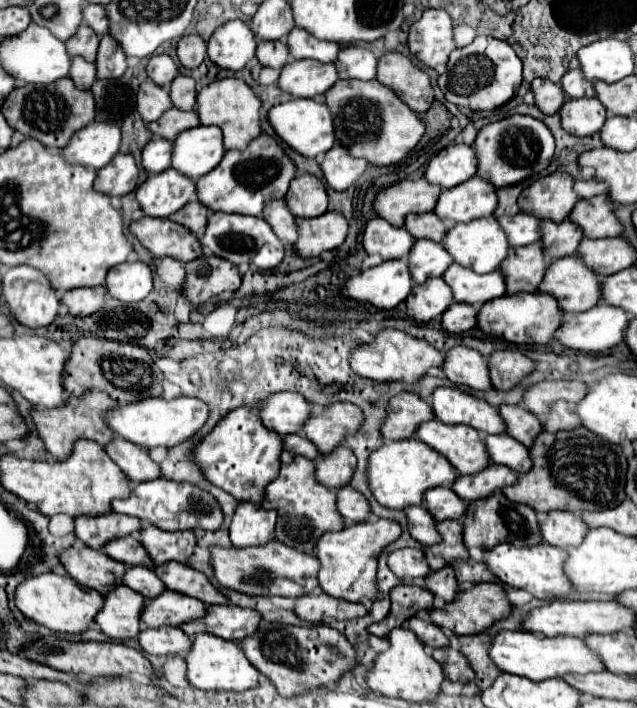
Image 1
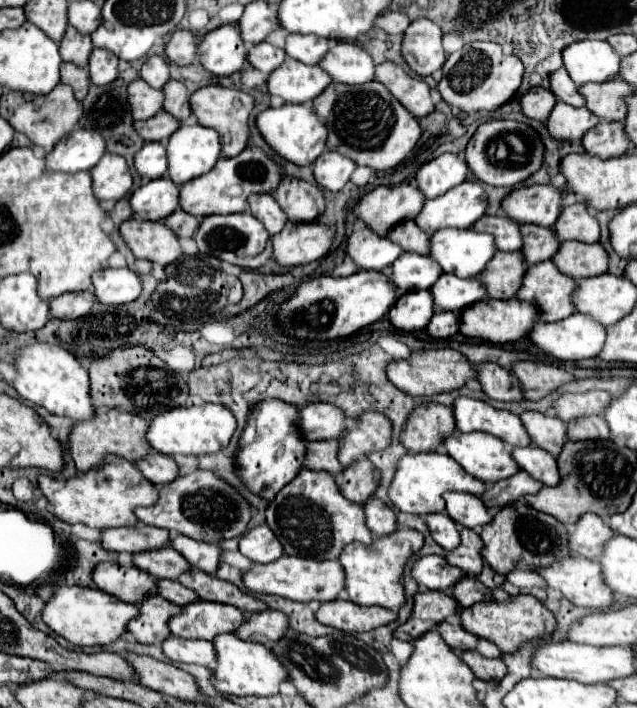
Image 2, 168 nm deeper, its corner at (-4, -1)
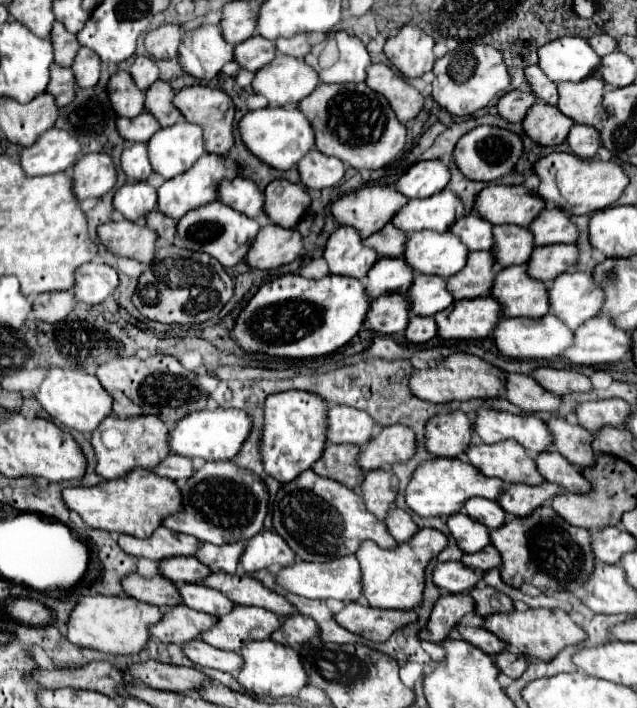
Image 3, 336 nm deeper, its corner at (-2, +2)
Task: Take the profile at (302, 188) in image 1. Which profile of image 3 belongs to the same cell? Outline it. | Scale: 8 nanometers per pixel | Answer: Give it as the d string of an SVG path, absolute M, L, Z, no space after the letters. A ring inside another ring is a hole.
M273 180L265 188L265 212L273 224L283 228L295 228L305 210L311 204L311 196L301 184L293 184L289 180ZM281 186L281 194L273 194L273 188Z

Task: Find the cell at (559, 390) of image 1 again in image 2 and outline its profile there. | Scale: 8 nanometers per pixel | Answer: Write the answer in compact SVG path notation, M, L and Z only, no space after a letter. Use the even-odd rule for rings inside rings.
M587 391L587 393L579 393L579 395L567 393L555 401L553 409L559 419L563 419L565 423L573 423L581 417L603 415L605 409L609 407L611 399L613 397L607 391Z

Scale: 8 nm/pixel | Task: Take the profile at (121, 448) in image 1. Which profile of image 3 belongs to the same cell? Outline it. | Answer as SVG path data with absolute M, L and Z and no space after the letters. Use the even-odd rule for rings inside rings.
M169 454L161 464L153 468L153 472L175 482L185 482L193 474L193 466L191 466L191 460L187 460L185 456Z

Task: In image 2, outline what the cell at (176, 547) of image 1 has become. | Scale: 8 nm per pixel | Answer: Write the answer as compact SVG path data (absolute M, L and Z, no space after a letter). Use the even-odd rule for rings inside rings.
M173 535L171 547L177 549L195 569L201 569L211 575L219 569L223 559L223 549L219 545L193 541L191 537L185 537L185 535Z

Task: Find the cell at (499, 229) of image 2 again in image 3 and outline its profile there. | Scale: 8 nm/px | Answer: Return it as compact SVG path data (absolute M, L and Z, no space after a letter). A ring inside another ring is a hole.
M463 216L451 226L469 250L493 250L493 224L481 216Z

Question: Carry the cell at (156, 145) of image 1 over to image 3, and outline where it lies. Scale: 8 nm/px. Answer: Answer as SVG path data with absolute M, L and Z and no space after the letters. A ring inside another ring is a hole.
M131 144L123 150L121 156L121 168L127 174L129 182L139 182L139 180L147 180L153 172L151 162L147 158L147 146L145 144Z

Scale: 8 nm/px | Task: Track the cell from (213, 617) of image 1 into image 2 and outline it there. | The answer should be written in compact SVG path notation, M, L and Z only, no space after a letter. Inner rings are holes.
M265 609L261 613L251 613L249 621L243 623L241 629L237 629L237 635L241 639L267 645L271 641L279 641L281 637L285 637L287 629L289 629L289 617L285 613Z

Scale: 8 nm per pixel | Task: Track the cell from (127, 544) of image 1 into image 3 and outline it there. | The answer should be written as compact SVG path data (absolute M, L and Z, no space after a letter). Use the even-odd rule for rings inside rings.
M171 556L159 562L159 574L163 574L175 584L187 584L201 582L205 576L211 574L211 570L205 564L201 564L195 556Z

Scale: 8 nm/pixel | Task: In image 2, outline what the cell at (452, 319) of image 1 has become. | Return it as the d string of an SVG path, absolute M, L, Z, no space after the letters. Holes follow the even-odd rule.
M435 311L427 329L429 337L435 337L435 339L447 339L451 335L455 335L459 331L459 317L457 313L451 313L451 311Z

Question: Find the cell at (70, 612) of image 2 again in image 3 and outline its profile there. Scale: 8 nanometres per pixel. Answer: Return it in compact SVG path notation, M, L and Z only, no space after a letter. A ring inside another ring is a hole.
M81 596L67 620L67 634L65 638L83 648L95 648L105 654L137 654L147 638L147 626L155 624L161 618L161 610L147 602L139 602L129 596Z

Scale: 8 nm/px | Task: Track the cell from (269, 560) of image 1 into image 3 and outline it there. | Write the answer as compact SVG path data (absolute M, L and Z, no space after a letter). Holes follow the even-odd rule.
M343 556L343 558L335 558L327 564L319 564L319 562L295 562L291 566L281 568L275 574L275 582L285 588L287 592L305 596L305 598L337 598L343 602L353 602L357 598L361 598L361 568L355 556Z

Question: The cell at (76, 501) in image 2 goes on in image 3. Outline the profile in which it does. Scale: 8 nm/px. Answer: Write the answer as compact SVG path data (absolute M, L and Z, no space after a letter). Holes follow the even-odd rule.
M135 468L127 472L127 476L105 480L97 486L67 486L63 490L63 502L69 510L81 514L91 528L147 538L165 516L181 510L181 492L177 492L177 484L173 480L161 478L145 468Z

